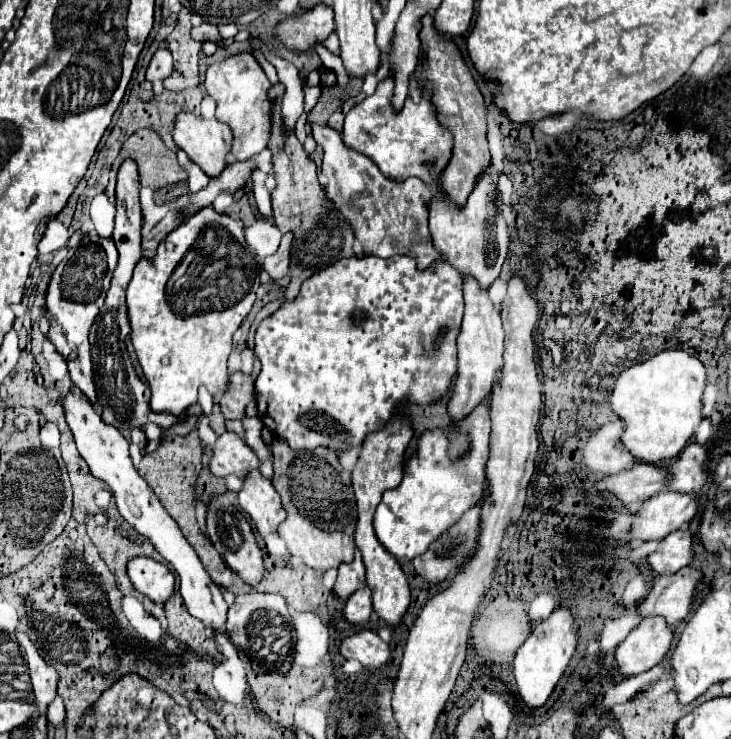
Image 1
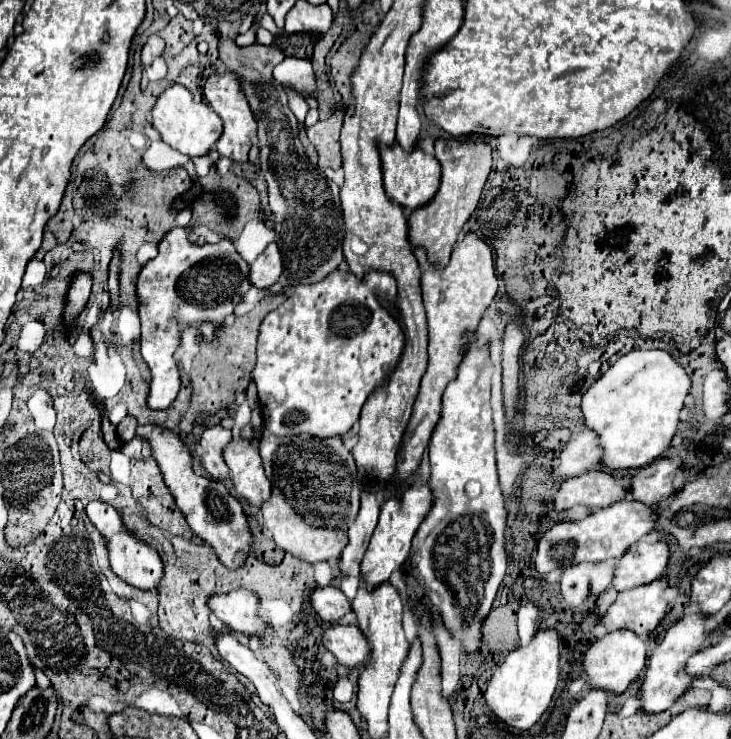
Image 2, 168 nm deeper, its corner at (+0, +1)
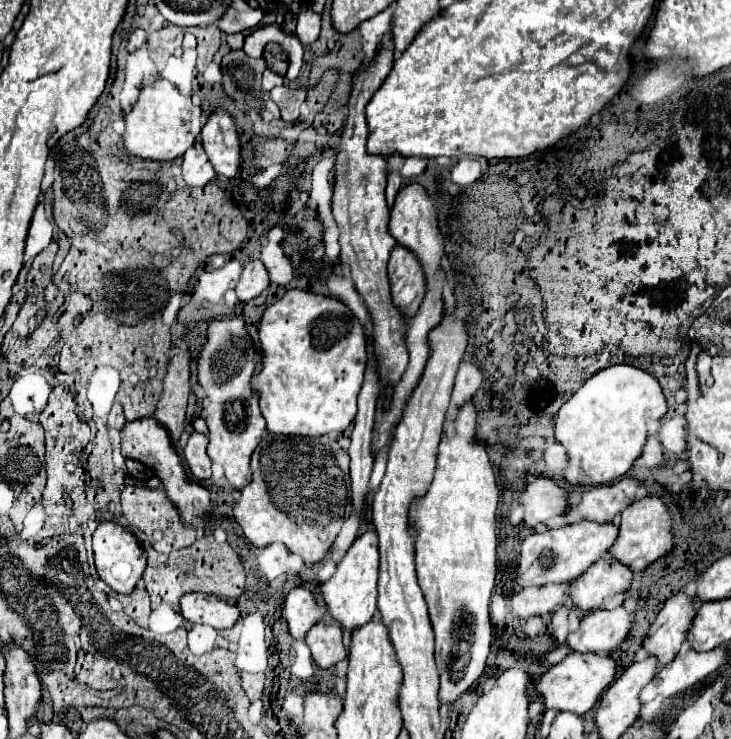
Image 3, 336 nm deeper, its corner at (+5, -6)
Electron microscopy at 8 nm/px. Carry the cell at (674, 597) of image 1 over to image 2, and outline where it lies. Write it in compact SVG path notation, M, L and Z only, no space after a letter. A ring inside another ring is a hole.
M659 579L651 585L641 585L629 591L621 591L617 601L601 615L599 623L607 631L631 629L639 637L651 633L665 617L667 601L661 597L667 589L667 581Z

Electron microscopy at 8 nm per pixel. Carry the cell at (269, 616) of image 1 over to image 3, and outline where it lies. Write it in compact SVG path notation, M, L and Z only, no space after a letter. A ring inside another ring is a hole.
M198 592L186 594L182 596L180 606L184 620L192 624L206 624L216 630L232 628L240 620L238 606L210 594L198 594Z

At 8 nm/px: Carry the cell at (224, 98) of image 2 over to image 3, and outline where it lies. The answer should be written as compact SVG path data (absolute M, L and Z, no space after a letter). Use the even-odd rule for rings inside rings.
M224 110L212 112L200 136L202 146L216 174L234 178L240 166L240 150L242 150L234 118Z

